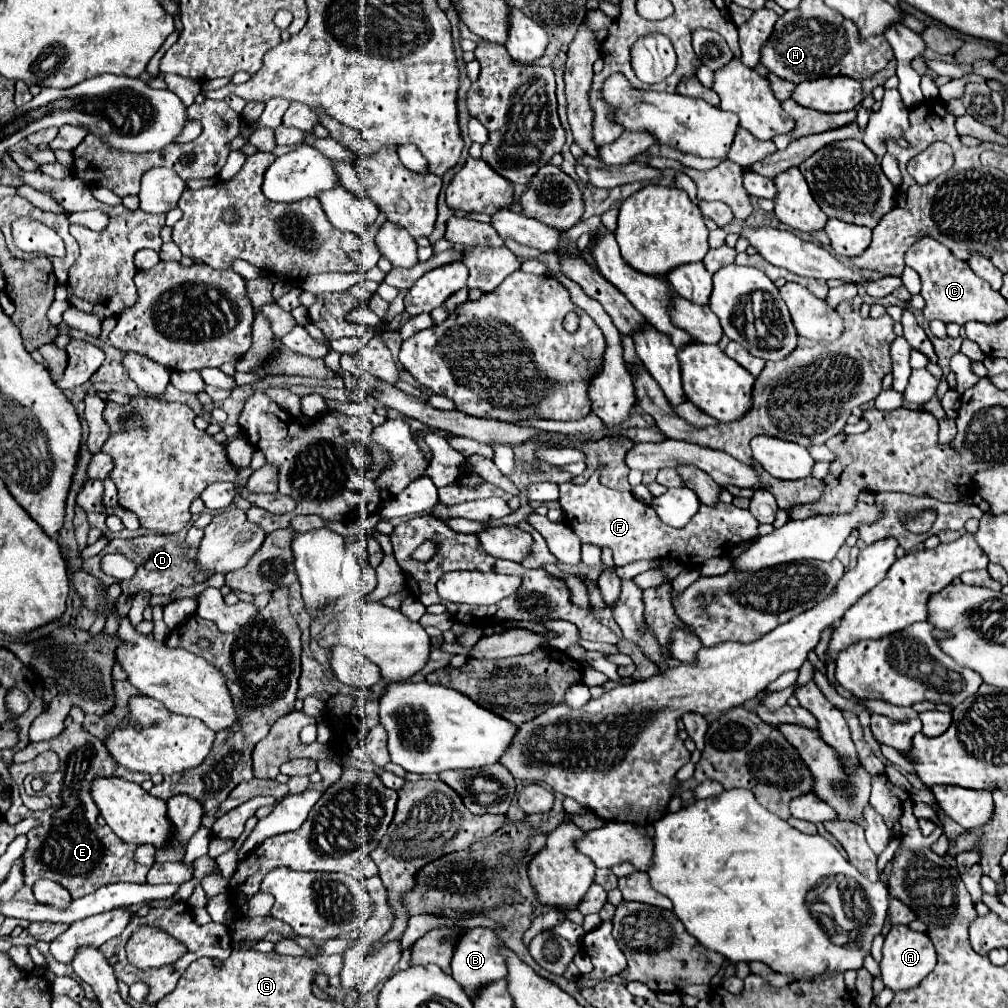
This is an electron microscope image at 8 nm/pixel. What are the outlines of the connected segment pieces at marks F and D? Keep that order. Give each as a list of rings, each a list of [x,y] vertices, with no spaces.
[[[595,474],[583,486],[561,484],[559,502],[563,506],[567,522],[581,538],[581,542],[591,542],[599,548],[607,546],[613,550],[615,568],[647,558],[669,558],[683,564],[687,562],[687,566],[701,566],[705,560],[715,558],[717,554],[727,556],[739,542],[753,540],[759,526],[749,510],[719,502],[715,508],[700,504],[699,512],[685,528],[671,528],[657,518],[651,506],[637,500],[631,492],[615,492],[603,486]]]
[[[149,532],[145,536],[139,536],[139,538],[133,538],[133,540],[121,540],[121,538],[113,538],[95,558],[89,558],[83,562],[83,570],[91,572],[91,576],[95,576],[97,580],[103,582],[105,590],[115,584],[115,580],[111,576],[105,576],[103,570],[101,570],[101,558],[105,554],[111,554],[111,552],[119,552],[123,556],[127,556],[135,566],[137,566],[137,574],[133,576],[133,580],[125,580],[125,582],[119,582],[121,590],[129,596],[135,596],[137,592],[149,592],[149,594],[163,594],[163,596],[171,596],[175,588],[179,586],[193,586],[193,584],[199,584],[199,582],[207,582],[213,574],[199,574],[199,568],[195,566],[195,560],[187,560],[185,558],[185,550],[169,536],[161,536],[157,532]]]

